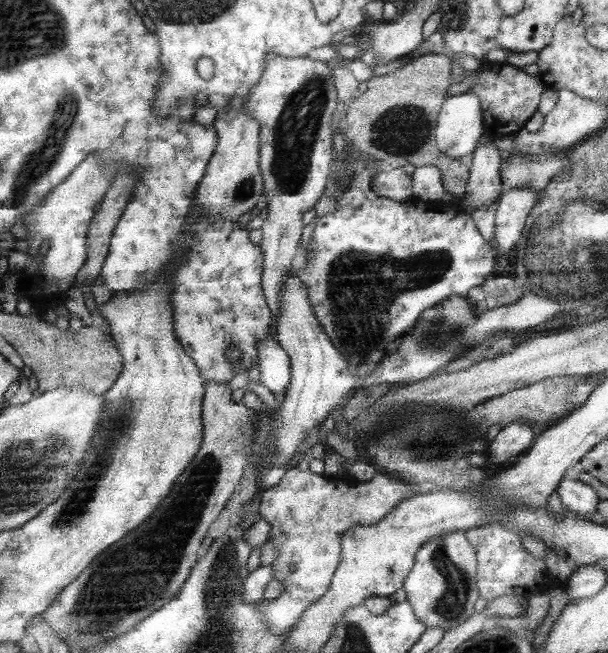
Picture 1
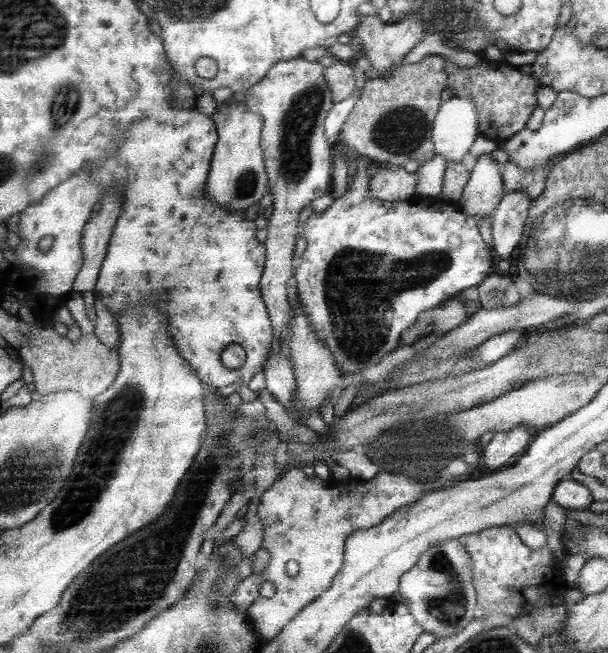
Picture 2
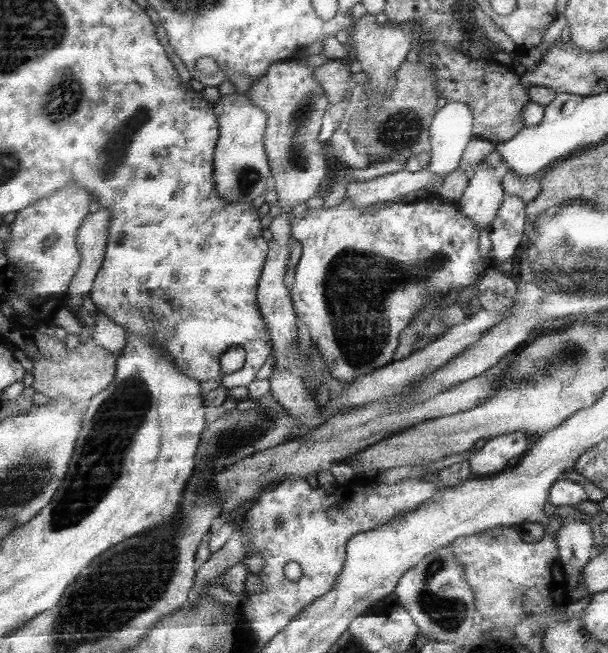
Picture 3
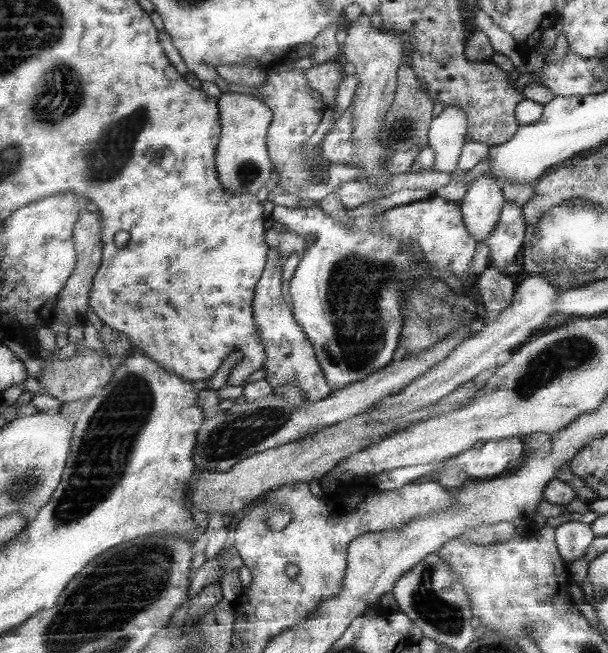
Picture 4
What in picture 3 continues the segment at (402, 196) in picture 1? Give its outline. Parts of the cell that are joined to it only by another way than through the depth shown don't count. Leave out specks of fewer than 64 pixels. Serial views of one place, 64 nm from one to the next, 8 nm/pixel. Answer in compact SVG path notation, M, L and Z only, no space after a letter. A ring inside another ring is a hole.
M429 170L421 172L395 172L387 176L379 176L369 182L357 182L355 186L349 186L345 198L351 198L357 206L371 206L375 202L399 202L399 196L415 192L415 190L427 190L433 186L443 186L445 178L435 176Z

